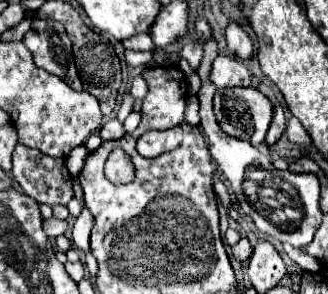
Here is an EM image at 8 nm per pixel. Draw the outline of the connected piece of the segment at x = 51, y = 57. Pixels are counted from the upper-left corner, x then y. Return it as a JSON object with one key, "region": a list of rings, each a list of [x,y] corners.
{"region":[[[35,17],[31,21],[31,29],[23,37],[23,43],[33,53],[35,65],[61,77],[71,89],[83,89],[73,61],[71,41],[59,21]]]}

